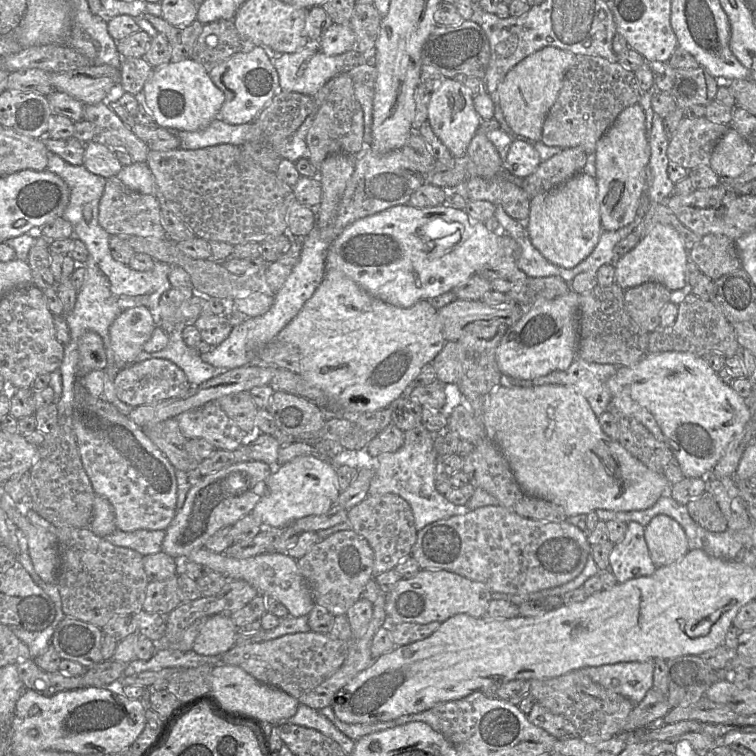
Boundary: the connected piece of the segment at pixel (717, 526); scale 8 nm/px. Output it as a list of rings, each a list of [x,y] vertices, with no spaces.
[[[706,491],[686,507],[691,518],[702,528],[710,532],[727,530],[727,520],[710,492]]]

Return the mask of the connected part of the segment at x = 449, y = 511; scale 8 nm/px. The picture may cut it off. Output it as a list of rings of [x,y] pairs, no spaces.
[[[426,431],[419,442],[404,443],[397,451],[387,452],[372,457],[366,447],[360,450],[344,449],[332,458],[335,466],[348,465],[356,469],[372,469],[374,477],[369,488],[370,496],[393,493],[406,500],[413,512],[415,527],[419,531],[426,525],[455,515],[463,515],[470,510],[467,505],[456,505],[439,493],[435,487],[435,476],[438,472],[437,452],[433,442],[438,432]]]

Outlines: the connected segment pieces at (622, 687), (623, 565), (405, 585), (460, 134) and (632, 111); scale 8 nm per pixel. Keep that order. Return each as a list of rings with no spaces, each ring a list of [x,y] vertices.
[[[655,659],[644,662],[618,662],[580,670],[594,682],[638,704],[652,689]]]
[[[628,522],[624,539],[614,545],[609,555],[609,569],[618,583],[650,576],[657,569],[651,559],[644,532],[645,527],[641,524]]]
[[[421,569],[414,577],[399,580],[393,590],[387,594],[388,625],[428,624],[434,621],[443,623],[459,613],[482,617],[491,600],[491,591],[481,582],[447,570]]]
[[[443,79],[431,92],[428,104],[428,118],[433,133],[454,157],[467,154],[468,147],[483,121],[474,107],[474,95],[464,85],[452,79]]]
[[[639,103],[628,106],[617,116],[612,126],[597,142],[595,155],[595,179],[602,229],[616,231],[634,221],[642,194],[646,193],[650,146],[645,112]]]

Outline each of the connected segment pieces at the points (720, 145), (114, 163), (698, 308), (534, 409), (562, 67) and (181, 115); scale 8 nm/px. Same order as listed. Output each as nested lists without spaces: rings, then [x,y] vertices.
[[[732,127],[715,146],[710,167],[721,178],[735,178],[742,175],[752,164],[754,150]]]
[[[95,140],[84,145],[83,165],[91,173],[105,179],[116,176],[122,168],[113,149]]]
[[[687,294],[678,304],[678,314],[674,324],[668,327],[659,326],[650,333],[647,354],[678,351],[702,357],[708,352],[717,351],[726,357],[733,357],[739,355],[741,348],[733,324],[712,301],[704,301],[693,294]]]
[[[543,385],[532,387],[499,386],[488,394],[487,408],[482,416],[486,437],[502,452],[521,489],[530,496],[537,497],[563,507],[566,516],[587,515],[598,509],[610,511],[637,511],[652,507],[662,496],[671,496],[671,486],[664,474],[656,473],[632,456],[618,441],[610,439],[602,430],[599,418],[589,402],[573,388],[563,385]]]
[[[545,47],[514,66],[498,85],[496,92],[505,121],[514,135],[541,141],[544,121],[557,100],[566,72],[576,55],[556,47]]]
[[[190,58],[155,67],[142,93],[156,125],[168,130],[204,129],[212,120],[218,118],[225,99],[223,92],[213,83],[205,68]]]

